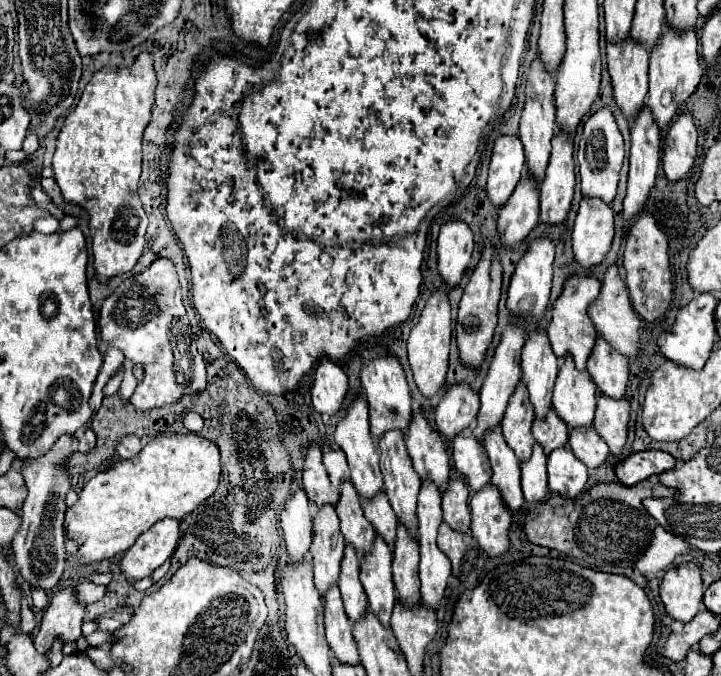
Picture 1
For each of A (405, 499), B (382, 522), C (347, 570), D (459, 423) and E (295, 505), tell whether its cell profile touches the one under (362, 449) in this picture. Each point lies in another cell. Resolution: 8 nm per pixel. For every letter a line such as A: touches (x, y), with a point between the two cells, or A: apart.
A: touches (379, 465)
B: touches (374, 495)
C: apart
D: apart
E: apart

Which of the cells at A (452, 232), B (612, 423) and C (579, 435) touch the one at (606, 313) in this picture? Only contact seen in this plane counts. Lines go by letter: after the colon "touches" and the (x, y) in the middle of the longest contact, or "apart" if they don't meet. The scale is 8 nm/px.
A: apart
B: apart
C: apart

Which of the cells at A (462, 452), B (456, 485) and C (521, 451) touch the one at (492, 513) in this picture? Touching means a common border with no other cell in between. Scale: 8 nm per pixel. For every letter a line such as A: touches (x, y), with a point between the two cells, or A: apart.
A: touches (482, 487)
B: touches (470, 513)
C: apart

